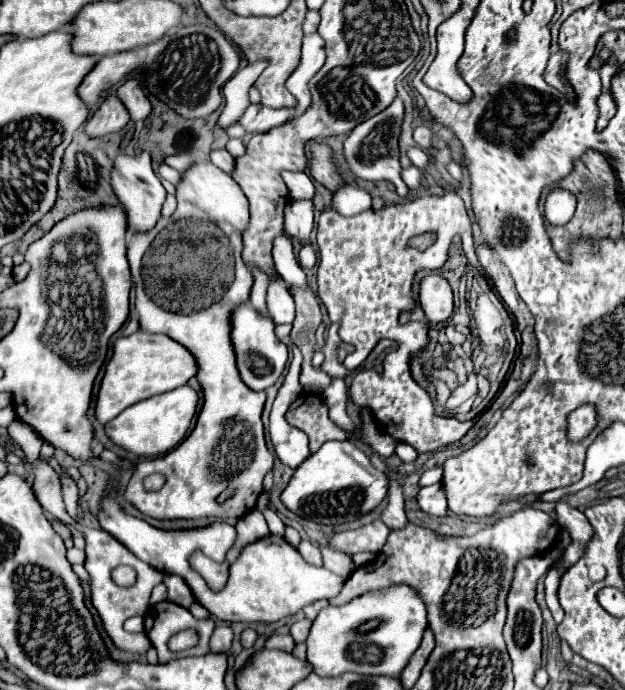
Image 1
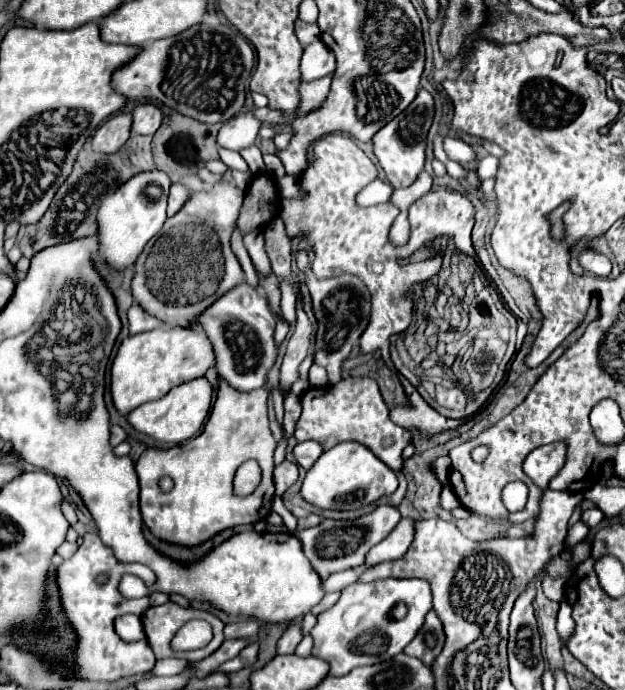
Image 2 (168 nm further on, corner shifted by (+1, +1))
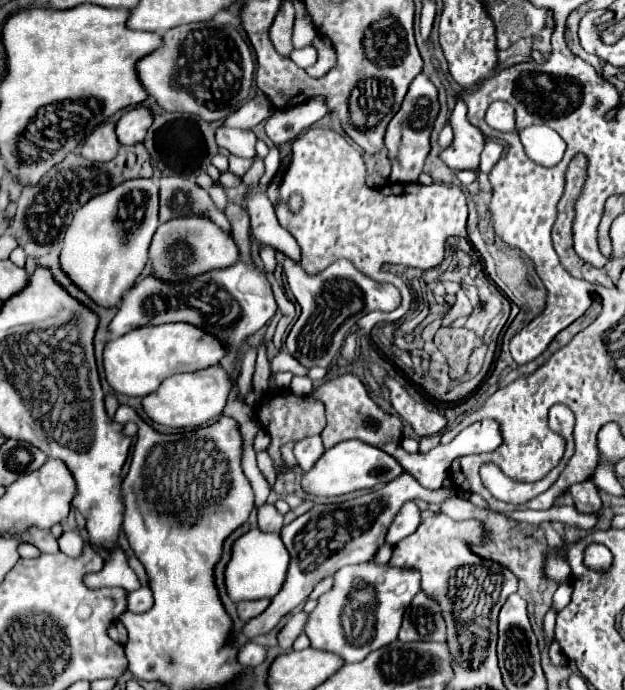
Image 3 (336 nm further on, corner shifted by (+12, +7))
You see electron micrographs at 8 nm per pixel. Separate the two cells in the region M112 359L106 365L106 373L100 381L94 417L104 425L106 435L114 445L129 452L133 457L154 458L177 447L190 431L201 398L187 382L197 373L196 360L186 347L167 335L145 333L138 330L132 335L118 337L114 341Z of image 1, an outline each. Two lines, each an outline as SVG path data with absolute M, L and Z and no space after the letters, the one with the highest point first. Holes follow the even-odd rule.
M138 330L132 335L118 337L114 341L112 359L106 365L106 373L100 381L94 417L106 425L118 417L124 409L154 395L167 393L187 384L197 373L196 360L186 347L167 335L145 333Z
M188 384L177 389L138 401L124 409L118 417L104 425L106 435L114 445L129 452L133 457L154 458L177 447L190 431L201 398Z

